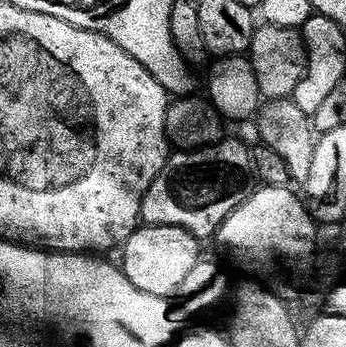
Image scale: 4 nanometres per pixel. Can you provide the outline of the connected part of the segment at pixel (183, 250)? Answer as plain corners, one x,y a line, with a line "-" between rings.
138,225
137,229
127,236
124,243
124,261
121,271
143,292
151,292
155,296
169,298
176,295
181,289
187,272
195,268
195,264
202,257
199,240
191,232
187,232
181,226
158,226

